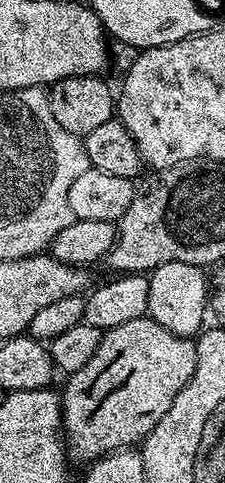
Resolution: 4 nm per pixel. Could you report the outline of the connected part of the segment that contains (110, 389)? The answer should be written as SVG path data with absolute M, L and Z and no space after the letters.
M150 317L137 321L125 321L125 325L117 325L103 332L101 345L97 345L97 353L77 373L66 376L67 384L61 387L63 400L63 434L66 449L72 456L86 461L94 461L106 455L108 451L122 451L142 444L148 433L169 413L169 405L173 405L173 397L185 389L189 377L193 377L193 369L197 365L197 349L195 339L169 333L165 325L157 325Z

